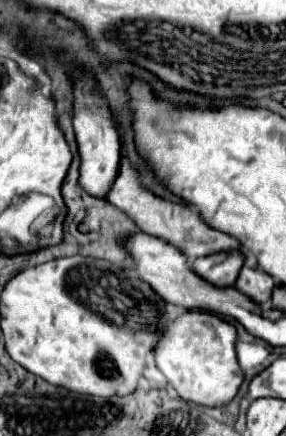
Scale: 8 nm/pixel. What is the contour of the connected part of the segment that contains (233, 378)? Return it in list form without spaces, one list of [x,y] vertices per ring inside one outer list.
[[[188,309],[174,321],[168,321],[160,343],[156,343],[154,363],[164,373],[176,393],[198,405],[222,407],[236,393],[244,379],[244,373],[236,361],[236,329],[214,313]]]

